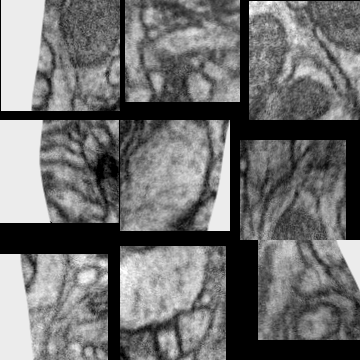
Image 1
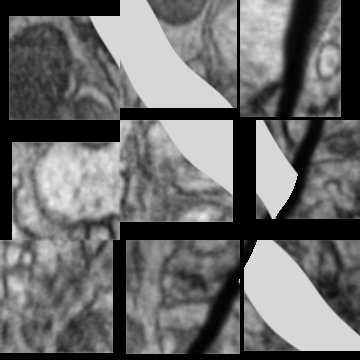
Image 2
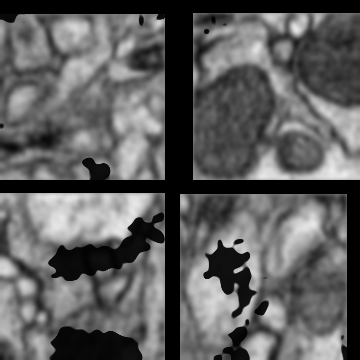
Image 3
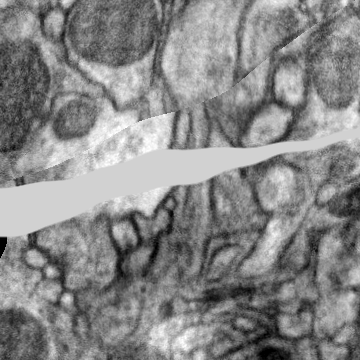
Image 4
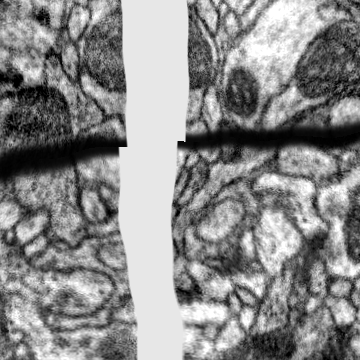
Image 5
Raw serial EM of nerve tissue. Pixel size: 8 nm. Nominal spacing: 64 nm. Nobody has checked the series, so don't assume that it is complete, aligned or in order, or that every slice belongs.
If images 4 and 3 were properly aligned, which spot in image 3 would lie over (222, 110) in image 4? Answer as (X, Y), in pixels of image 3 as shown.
(207, 338)

